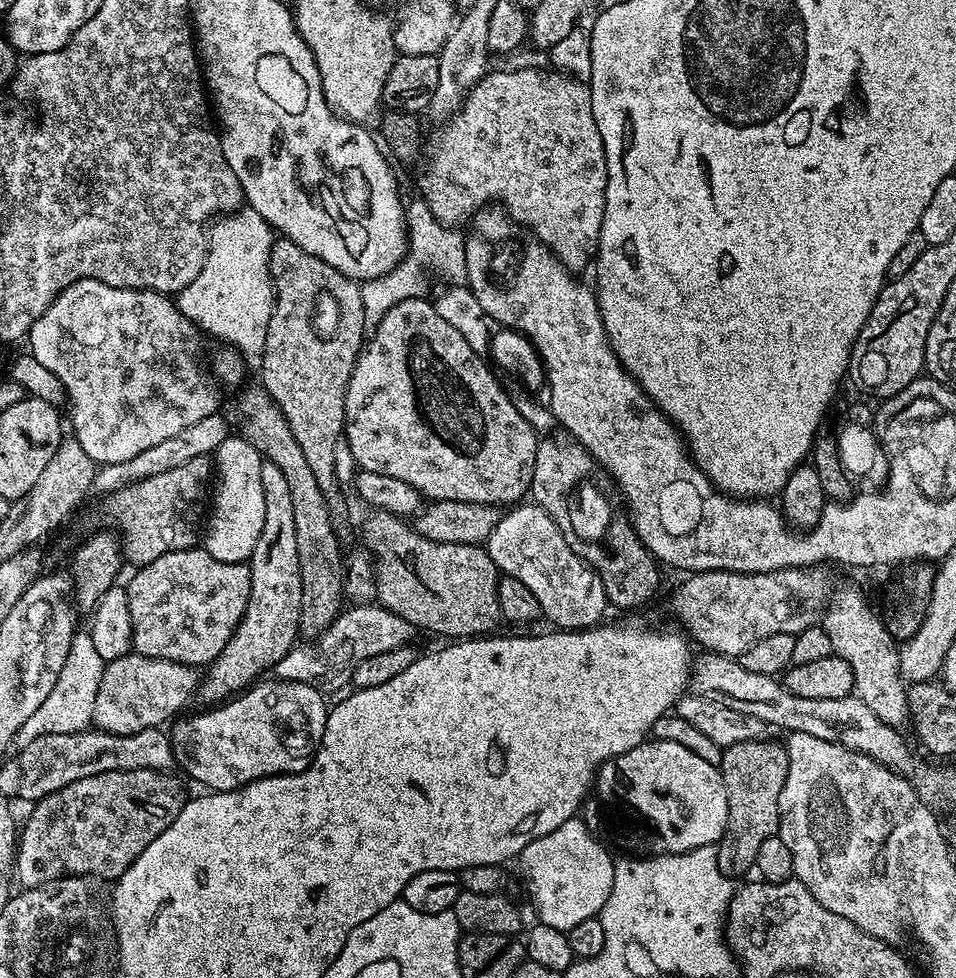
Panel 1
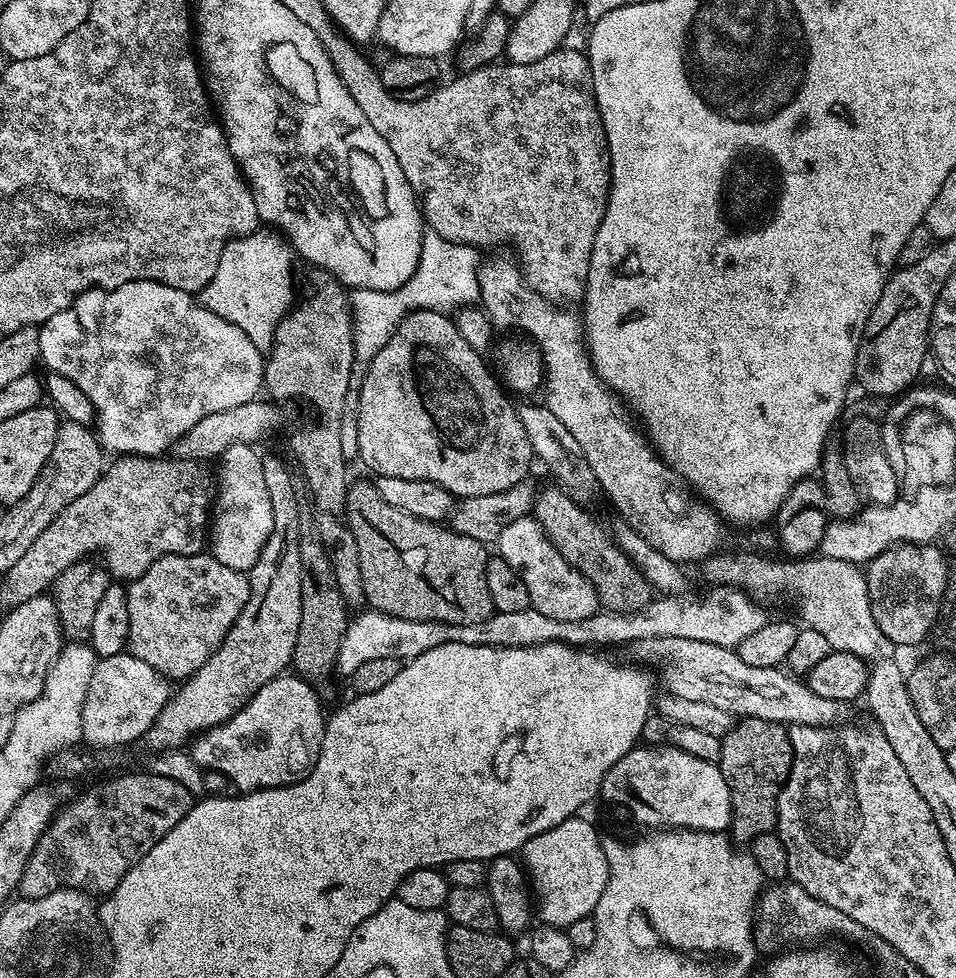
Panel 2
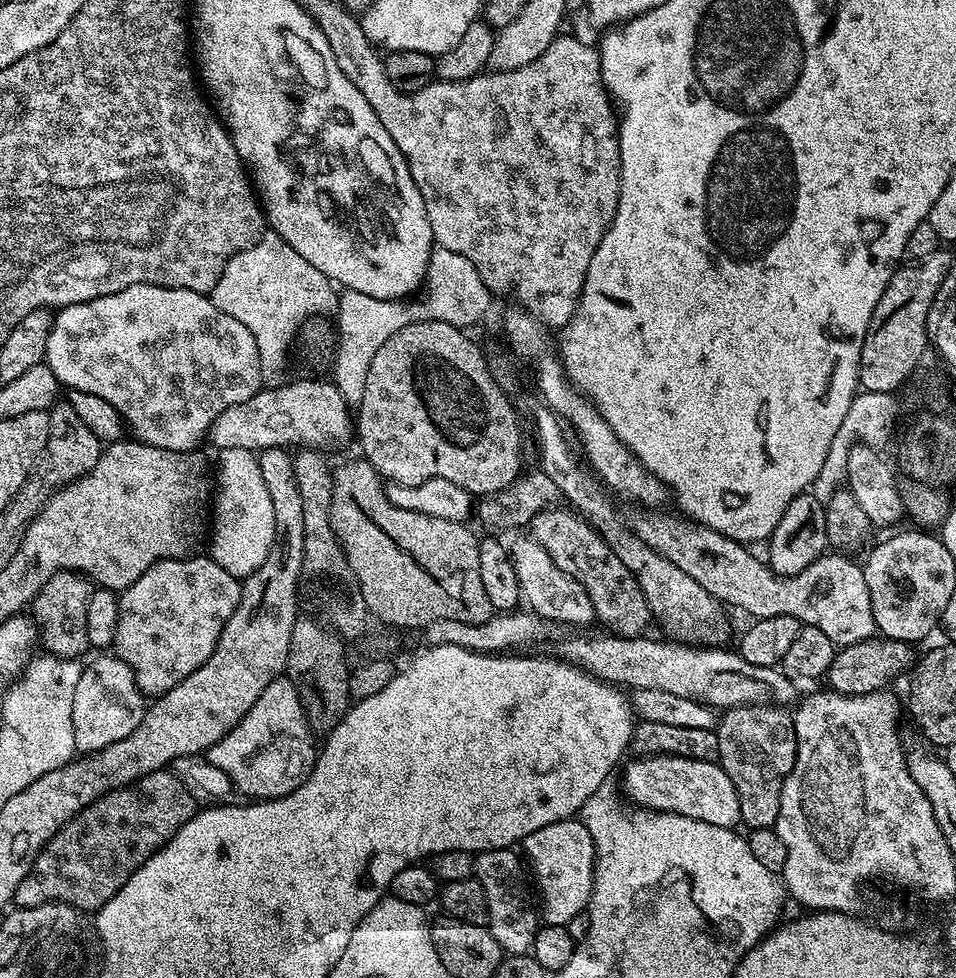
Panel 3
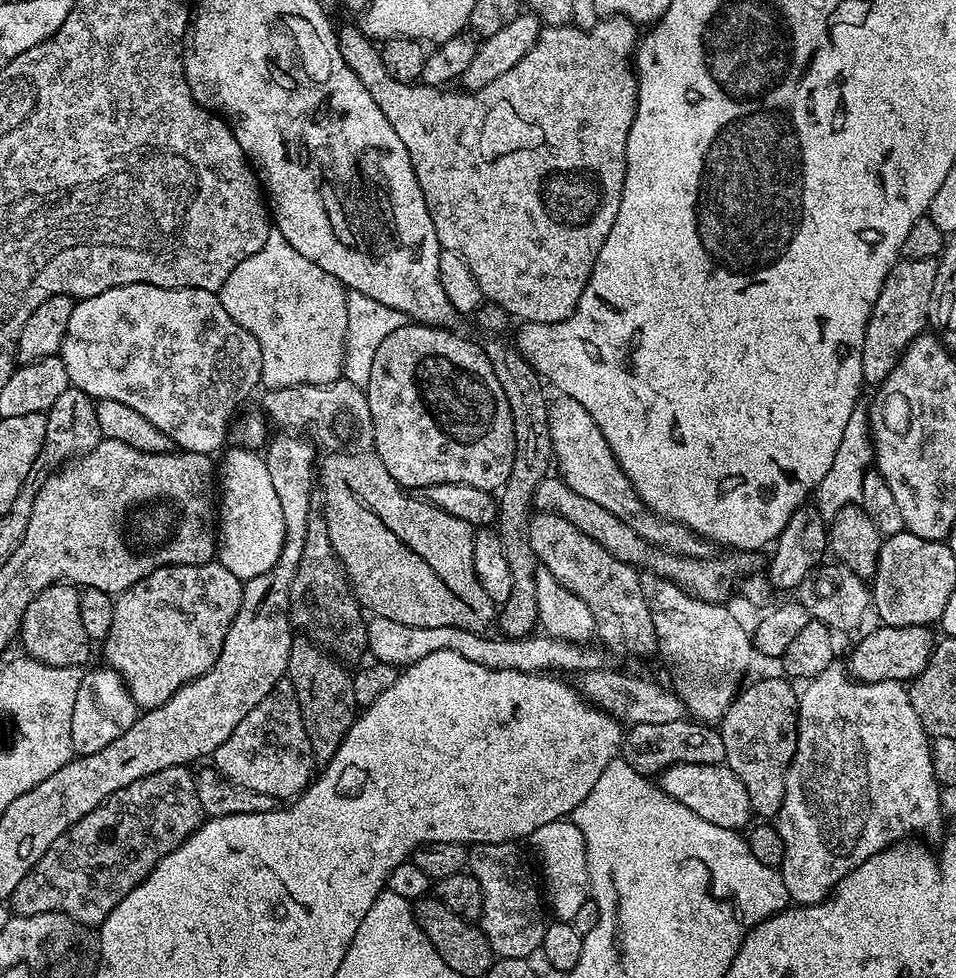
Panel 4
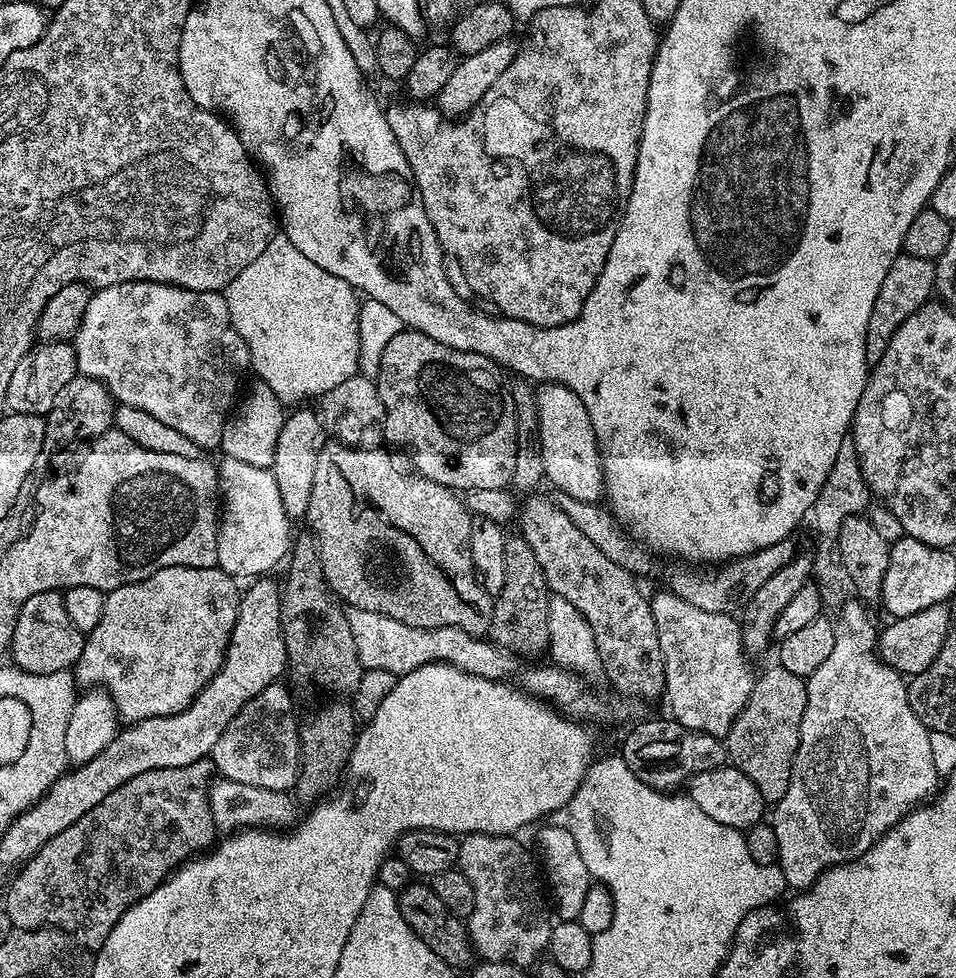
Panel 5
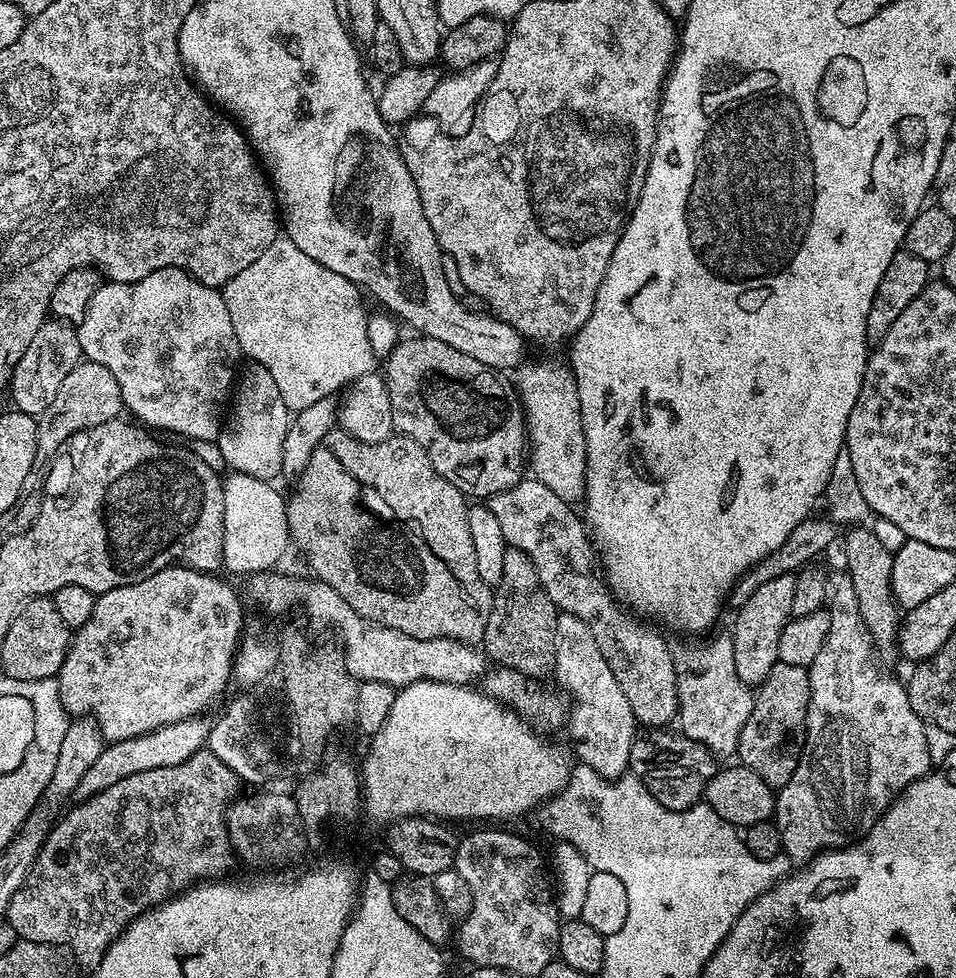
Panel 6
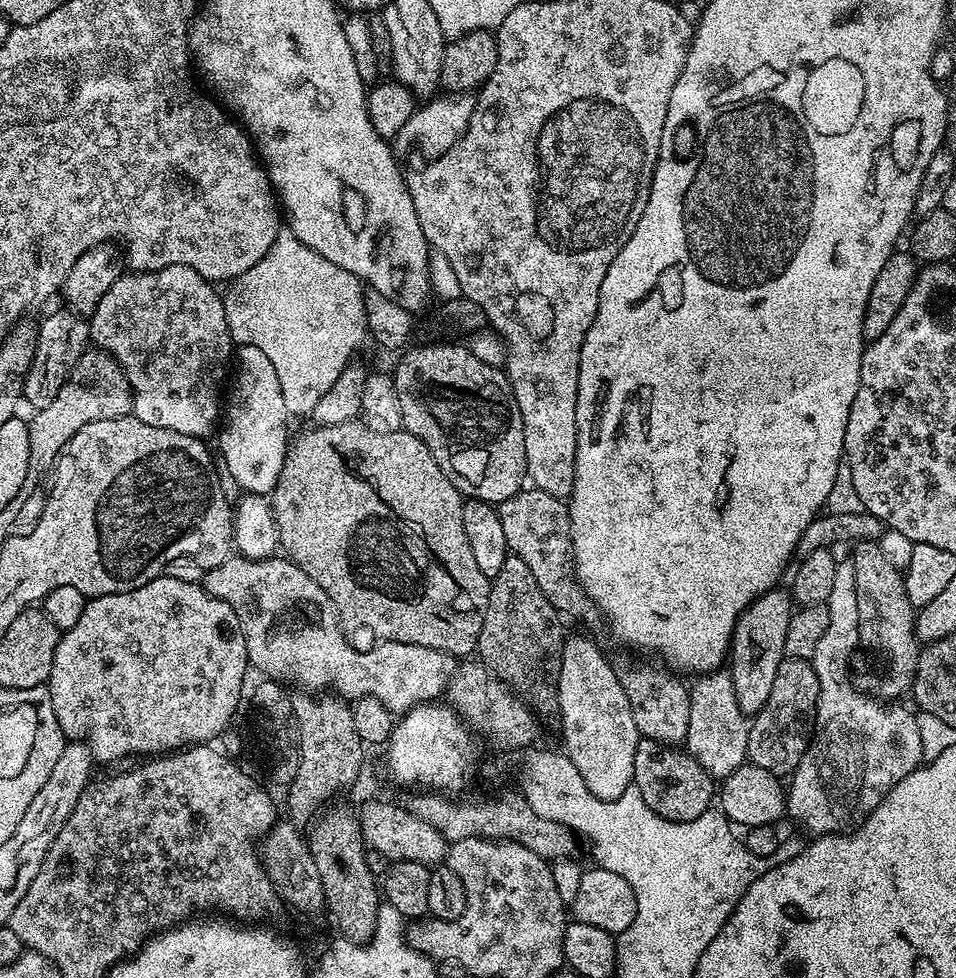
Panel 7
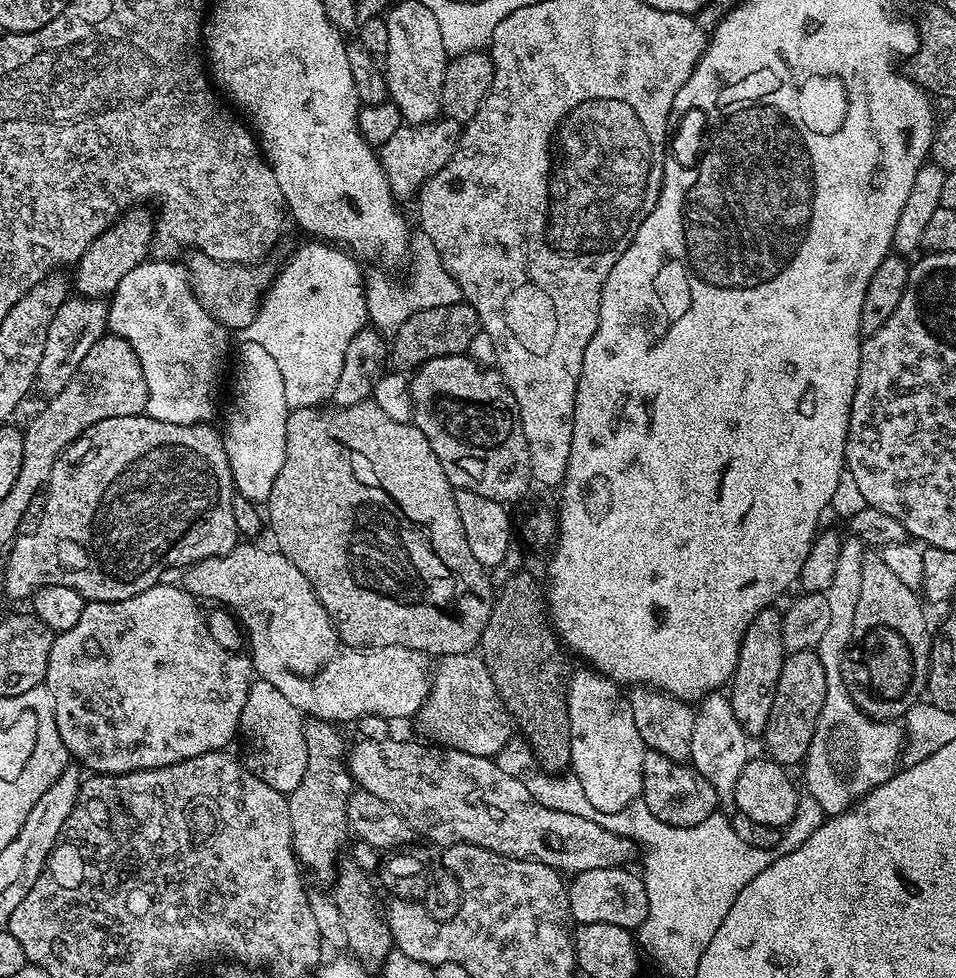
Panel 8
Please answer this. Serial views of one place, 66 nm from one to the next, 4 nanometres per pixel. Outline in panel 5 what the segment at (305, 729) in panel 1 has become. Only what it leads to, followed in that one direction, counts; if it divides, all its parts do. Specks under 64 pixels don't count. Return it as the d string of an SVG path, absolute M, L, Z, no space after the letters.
M277 682L266 686L222 730L210 757L213 769L223 779L246 782L246 786L263 786L265 790L295 789L300 776L300 724L292 709L292 696Z

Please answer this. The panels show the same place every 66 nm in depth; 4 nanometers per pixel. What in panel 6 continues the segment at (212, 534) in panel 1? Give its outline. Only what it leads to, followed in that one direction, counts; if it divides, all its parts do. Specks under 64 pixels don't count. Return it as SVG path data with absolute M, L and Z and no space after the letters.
M229 471L223 477L224 485L224 545L222 546L223 567L232 572L255 574L270 572L290 549L288 534L288 505L285 497L269 481L250 478L250 474Z

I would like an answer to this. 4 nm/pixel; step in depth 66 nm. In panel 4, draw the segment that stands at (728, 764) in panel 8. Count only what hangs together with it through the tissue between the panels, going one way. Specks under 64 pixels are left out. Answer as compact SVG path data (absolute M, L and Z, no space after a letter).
M652 572L641 573L640 585L654 623L657 651L672 666L672 686L687 715L703 724L719 723L736 697L736 682L730 677L746 671L754 657L749 629L727 605L696 599Z

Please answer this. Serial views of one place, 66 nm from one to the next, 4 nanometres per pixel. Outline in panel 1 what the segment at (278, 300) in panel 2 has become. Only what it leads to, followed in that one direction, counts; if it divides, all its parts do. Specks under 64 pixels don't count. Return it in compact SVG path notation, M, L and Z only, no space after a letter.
M244 206L231 214L221 215L207 233L204 265L198 278L194 278L194 282L190 282L190 286L175 297L176 305L188 320L199 329L204 331L205 328L218 336L222 339L220 341L235 348L245 358L259 358L266 346L266 326L270 322L272 307L276 304L276 292L268 271L273 243L274 230L253 208Z

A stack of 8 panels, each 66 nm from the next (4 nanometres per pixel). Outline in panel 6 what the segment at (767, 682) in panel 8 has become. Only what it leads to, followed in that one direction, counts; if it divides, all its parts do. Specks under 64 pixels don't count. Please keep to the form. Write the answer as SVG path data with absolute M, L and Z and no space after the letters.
M789 574L770 578L763 586L758 586L742 607L735 609L736 621L730 628L733 640L734 663L738 678L747 686L759 686L778 663L778 638L788 621L792 619L794 606L795 575Z

